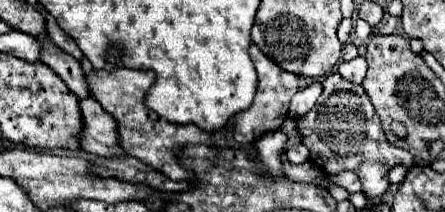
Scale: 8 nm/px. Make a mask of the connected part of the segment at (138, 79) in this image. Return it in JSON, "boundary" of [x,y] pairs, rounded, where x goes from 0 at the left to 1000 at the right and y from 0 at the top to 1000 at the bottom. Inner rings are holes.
{"boundary":[[[265,321],[256,340],[207,330],[202,349],[193,349],[193,396],[202,453],[265,575],[270,689],[288,736],[319,755],[324,774],[373,821],[387,849],[418,849],[431,821],[400,774],[391,698],[404,679],[472,679],[472,632],[449,613],[440,585],[387,585],[360,557],[355,538],[337,528],[324,500],[324,434],[328,434],[328,377],[337,377],[342,358],[346,358],[342,330],[328,340],[288,321]]]}

